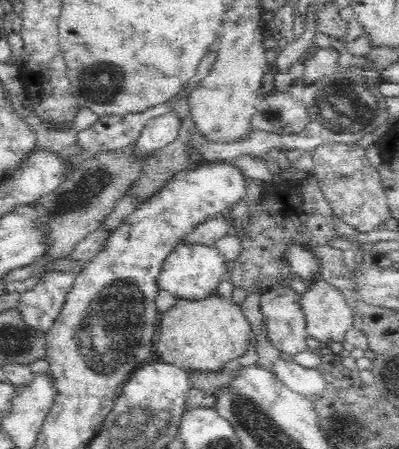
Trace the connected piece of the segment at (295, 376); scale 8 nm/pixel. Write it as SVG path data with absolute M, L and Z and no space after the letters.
M277 359L272 364L271 371L277 376L277 380L307 398L315 399L326 387L326 382L317 369L301 367L295 361Z

